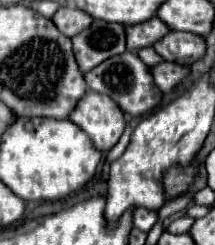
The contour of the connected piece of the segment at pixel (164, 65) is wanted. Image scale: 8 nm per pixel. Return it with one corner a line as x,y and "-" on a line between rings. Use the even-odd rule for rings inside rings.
162,61
162,63
154,65
154,67
150,67
150,73
152,73
154,83
158,85
158,89
162,93
168,93
188,75
188,69
182,67
182,65
176,65
176,63

